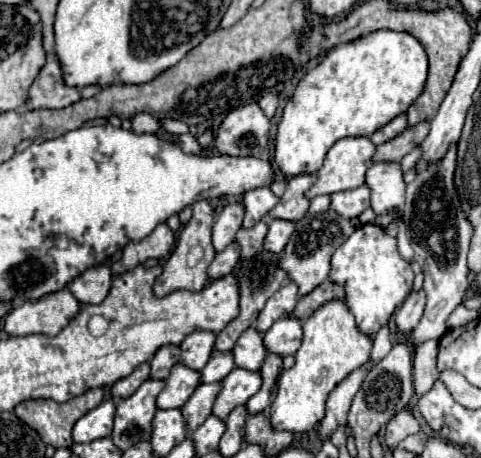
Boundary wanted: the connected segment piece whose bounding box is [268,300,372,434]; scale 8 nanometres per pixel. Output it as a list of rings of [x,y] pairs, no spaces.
[[[332,300],[302,322],[302,346],[294,354],[296,362],[278,378],[278,394],[268,410],[270,428],[292,434],[314,430],[326,412],[328,394],[356,368],[368,362],[372,340],[356,330],[354,318],[344,300]]]

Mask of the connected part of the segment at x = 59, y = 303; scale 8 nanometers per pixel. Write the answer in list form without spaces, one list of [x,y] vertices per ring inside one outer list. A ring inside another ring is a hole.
[[[68,288],[50,292],[38,300],[26,300],[4,318],[4,330],[10,336],[26,334],[58,334],[76,314],[80,302]]]

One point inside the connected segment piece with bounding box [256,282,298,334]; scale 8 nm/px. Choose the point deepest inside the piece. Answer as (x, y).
(280, 304)

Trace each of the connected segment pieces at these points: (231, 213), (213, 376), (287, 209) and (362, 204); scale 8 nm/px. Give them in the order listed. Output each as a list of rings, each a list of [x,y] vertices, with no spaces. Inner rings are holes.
[[[228,204],[218,220],[212,226],[212,244],[216,248],[216,252],[222,252],[236,236],[236,232],[242,226],[242,218],[244,218],[244,208],[242,204]]]
[[[212,352],[212,358],[208,364],[200,370],[200,382],[202,384],[212,384],[212,382],[222,382],[228,372],[234,370],[232,362],[232,352]]]
[[[302,174],[290,178],[280,202],[268,212],[270,218],[282,218],[288,222],[298,222],[300,218],[304,218],[310,204],[304,192],[308,190],[308,186],[312,186],[312,182],[316,182],[316,174]]]
[[[358,186],[354,190],[336,192],[330,196],[330,208],[342,218],[358,218],[368,208],[368,186]]]

